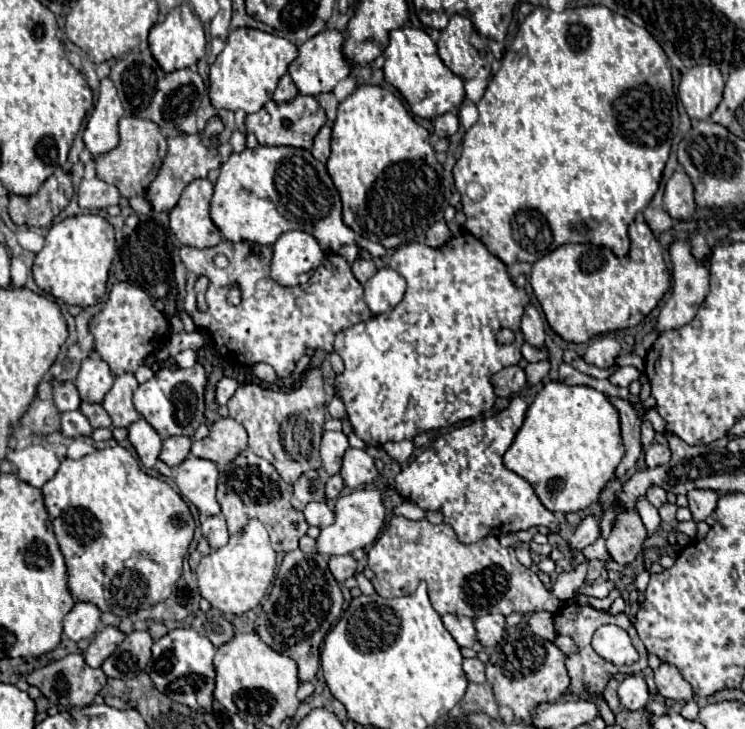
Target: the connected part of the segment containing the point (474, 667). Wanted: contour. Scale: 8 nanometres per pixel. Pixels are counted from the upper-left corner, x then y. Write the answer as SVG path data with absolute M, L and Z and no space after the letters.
M464 659L462 663L462 669L466 673L466 677L472 681L472 683L484 683L486 681L486 675L484 675L484 663L480 659Z

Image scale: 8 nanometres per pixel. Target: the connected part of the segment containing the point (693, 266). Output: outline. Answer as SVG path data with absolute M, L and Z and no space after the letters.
M676 239L670 245L670 259L672 259L672 277L674 277L674 287L672 293L668 297L668 301L664 303L660 315L658 315L658 323L656 329L668 331L668 329L676 329L680 325L686 325L688 321L692 321L692 317L696 315L696 309L700 307L700 303L706 299L708 291L710 291L710 271L708 271L708 257L704 261L698 261L692 255L692 247L688 243L688 239Z

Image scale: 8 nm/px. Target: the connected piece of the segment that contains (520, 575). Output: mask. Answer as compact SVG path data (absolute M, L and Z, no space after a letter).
M392 517L388 529L368 553L368 567L374 571L372 585L382 597L408 595L408 591L418 587L418 581L426 581L428 597L438 615L456 613L476 619L486 613L556 613L562 605L542 585L538 575L516 559L512 547L502 547L496 537L464 545L450 525L432 525L428 519L410 521L406 517Z

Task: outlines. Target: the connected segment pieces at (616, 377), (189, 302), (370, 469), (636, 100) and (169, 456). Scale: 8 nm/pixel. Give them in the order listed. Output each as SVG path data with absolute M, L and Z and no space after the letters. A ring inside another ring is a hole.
M620 367L612 377L610 383L618 385L618 387L628 387L634 379L639 379L640 371L636 367Z
M222 241L218 253L224 253L228 257L230 265L226 269L208 265L208 261L212 261L216 255L216 247L180 249L180 259L188 271L184 311L192 317L198 329L206 329L210 333L214 347L220 349L222 359L230 363L268 363L280 377L288 377L306 349L324 349L326 353L330 353L336 333L372 317L368 305L364 303L360 281L356 281L350 265L340 255L328 253L312 273L308 283L298 287L282 287L270 279L272 247L250 241ZM328 257L334 257L334 265L328 261ZM200 275L206 275L210 279L210 287L206 291L206 311L198 309L194 295L194 281ZM230 287L240 289L242 303L226 303Z
M348 449L340 475L344 477L346 487L358 489L372 483L378 477L378 469L374 457L366 449Z
M604 5L574 7L562 13L554 13L544 7L534 9L520 25L514 41L508 45L502 57L502 67L494 73L492 81L486 87L484 97L478 103L478 113L480 119L464 135L462 155L454 165L454 185L462 197L462 211L468 217L464 227L476 239L480 239L490 249L490 253L496 253L496 257L500 257L508 265L518 261L534 263L564 243L602 245L612 249L616 257L624 257L628 253L630 249L628 225L634 221L636 213L642 211L652 201L660 185L662 169L668 161L670 143L678 131L678 109L676 109L668 57L644 27L634 25L630 19L606 9Z
M168 437L162 441L162 451L160 451L160 459L168 465L168 467L178 467L188 455L190 455L190 447L192 447L192 439L190 437Z

